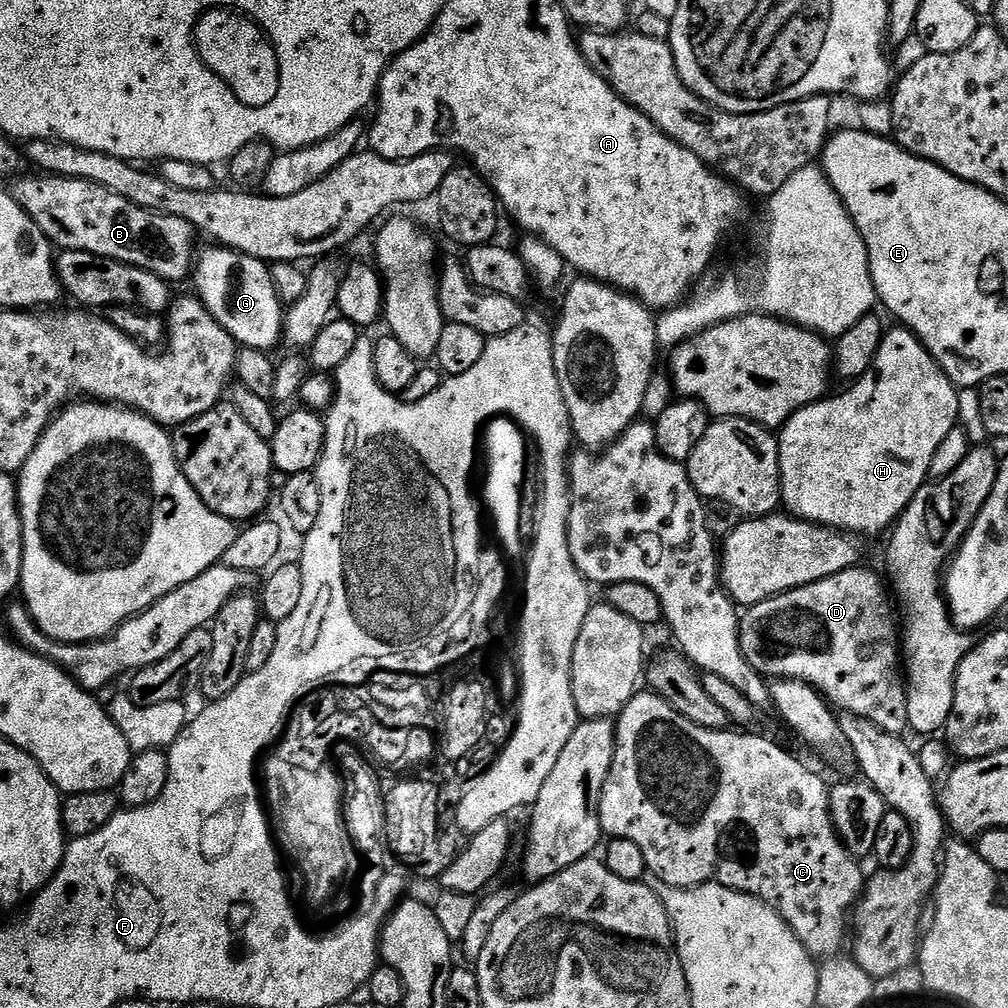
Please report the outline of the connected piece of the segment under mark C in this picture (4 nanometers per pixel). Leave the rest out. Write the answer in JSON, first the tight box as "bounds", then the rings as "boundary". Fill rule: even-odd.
{"bounds":[600,690,862,962],"boundary":[[[651,690],[641,691],[635,696],[630,703],[625,706],[620,712],[620,715],[615,717],[614,723],[616,725],[616,749],[614,750],[614,762],[610,766],[610,774],[606,778],[606,782],[602,786],[602,794],[600,795],[600,827],[603,835],[611,839],[629,839],[630,842],[634,842],[635,845],[642,850],[642,854],[645,855],[645,866],[647,871],[651,873],[653,877],[662,882],[666,882],[670,886],[675,888],[693,888],[699,884],[721,884],[727,888],[733,888],[739,892],[745,892],[750,894],[754,898],[758,898],[762,902],[766,902],[779,916],[787,922],[788,927],[794,930],[794,934],[798,938],[798,942],[802,942],[802,946],[806,946],[806,950],[817,961],[823,962],[829,959],[835,959],[838,952],[836,952],[836,944],[840,944],[844,939],[849,939],[850,936],[850,913],[855,909],[861,895],[862,895],[862,880],[860,884],[860,868],[855,856],[849,854],[846,850],[846,846],[840,840],[840,835],[834,830],[834,822],[830,818],[830,802],[828,801],[828,793],[830,791],[829,785],[824,785],[824,780],[816,772],[811,772],[802,761],[796,756],[791,756],[784,748],[779,748],[772,740],[767,740],[764,736],[751,736],[751,731],[748,730],[725,730],[719,732],[718,730],[710,730],[709,728],[703,728],[698,726],[694,722],[690,722],[690,718],[682,718],[682,714],[678,714],[678,710],[674,710],[674,706],[670,706],[670,702],[666,702],[661,696],[656,695]]]}

